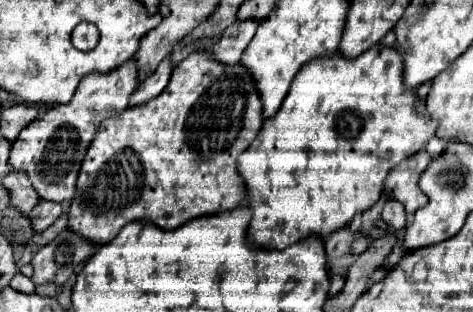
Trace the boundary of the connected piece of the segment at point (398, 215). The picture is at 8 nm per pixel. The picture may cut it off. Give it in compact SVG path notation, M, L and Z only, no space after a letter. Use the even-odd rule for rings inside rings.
M387 200L385 208L381 212L381 218L395 232L401 232L405 228L405 224L407 224L407 214L405 214L403 206L399 202L393 202L393 200Z

